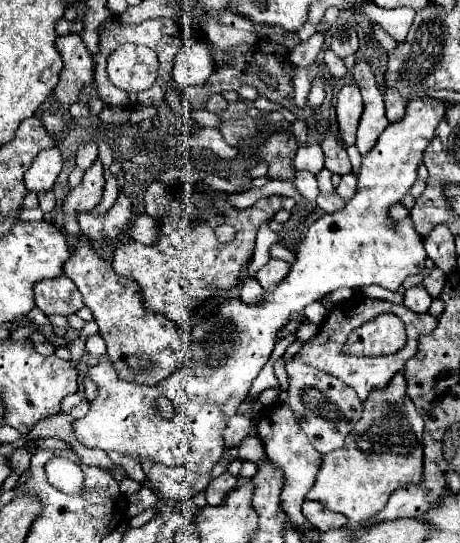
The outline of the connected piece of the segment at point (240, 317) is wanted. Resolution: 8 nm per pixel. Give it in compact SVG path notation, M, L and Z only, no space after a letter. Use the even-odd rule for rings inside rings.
M428 96L416 98L408 104L406 116L402 122L390 124L374 144L374 148L362 156L362 166L356 172L358 188L356 194L348 200L348 204L332 214L324 214L314 224L310 224L306 236L302 238L296 260L288 272L288 276L274 288L268 290L258 302L244 304L240 298L226 298L216 306L216 310L206 316L198 318L196 314L190 320L190 354L192 358L186 362L184 368L176 370L170 378L162 380L158 386L142 386L134 382L124 382L116 376L114 364L108 358L98 360L94 366L88 368L88 378L98 386L98 398L90 402L90 412L74 422L74 436L86 448L100 448L100 450L116 450L124 452L134 460L146 458L156 460L166 466L186 466L190 472L208 474L212 466L220 460L224 452L224 428L230 416L236 414L238 406L246 400L254 378L260 374L264 364L268 362L280 330L288 324L294 312L302 312L308 304L318 302L324 294L334 292L342 286L348 288L364 288L370 284L384 286L388 290L396 290L406 276L418 274L424 268L426 250L422 246L422 236L414 230L414 222L410 218L396 222L390 218L390 206L400 202L412 188L416 180L416 168L422 162L422 152L428 146L430 138L434 136L434 128L442 120L444 102L434 100ZM166 396L176 412L170 420L156 416L154 402Z

